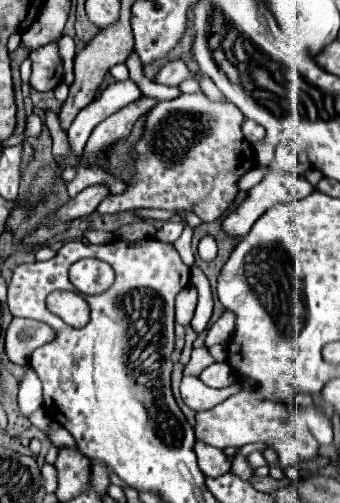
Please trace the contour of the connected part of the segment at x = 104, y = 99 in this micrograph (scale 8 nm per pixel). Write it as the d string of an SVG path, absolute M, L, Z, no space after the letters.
M116 81L112 85L108 85L90 105L86 105L76 119L72 121L70 129L68 129L68 139L70 139L70 147L74 149L76 155L82 155L84 145L92 133L92 129L102 123L108 115L116 113L118 109L130 105L132 101L140 99L142 91L140 87L132 81Z

